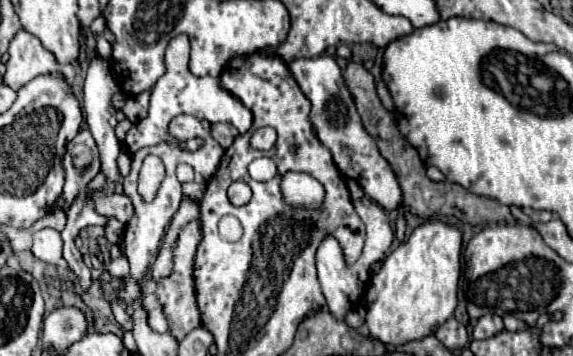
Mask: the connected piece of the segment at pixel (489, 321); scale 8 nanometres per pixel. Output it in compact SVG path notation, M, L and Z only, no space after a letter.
M485 314L479 318L475 330L473 330L473 338L477 340L485 340L487 336L495 336L495 332L501 332L503 330L503 320L499 316L491 316L491 314Z

